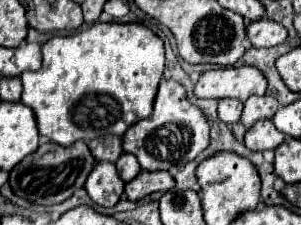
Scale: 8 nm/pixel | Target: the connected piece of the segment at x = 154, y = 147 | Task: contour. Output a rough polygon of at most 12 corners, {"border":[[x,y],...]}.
{"border":[[161,80],[153,114],[123,134],[149,172],[195,160],[209,122],[185,88]]}

